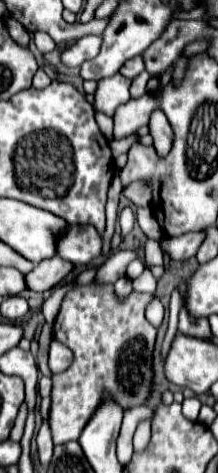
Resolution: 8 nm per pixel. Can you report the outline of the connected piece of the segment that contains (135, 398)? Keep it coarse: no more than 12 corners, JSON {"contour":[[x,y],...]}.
{"contour":[[93,282],[65,294],[55,340],[55,444],[79,440],[107,396],[151,398],[153,294],[119,302]]}

